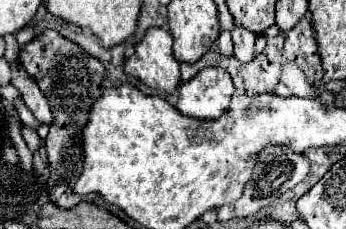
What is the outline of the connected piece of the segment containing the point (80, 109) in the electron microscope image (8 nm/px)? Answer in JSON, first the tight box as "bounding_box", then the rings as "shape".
{"bounding_box":[19,30,105,208],"shape":[[[45,30],[43,34],[35,36],[29,44],[25,44],[19,54],[19,64],[25,68],[25,72],[37,82],[41,92],[47,96],[51,112],[53,112],[53,124],[47,136],[49,198],[53,200],[53,204],[61,208],[71,208],[79,202],[93,202],[95,194],[79,196],[75,194],[73,186],[83,170],[84,155],[81,136],[89,120],[89,110],[103,92],[101,84],[105,78],[105,66],[97,58],[93,58],[89,52],[85,52],[79,44],[63,38],[55,30]]]}

